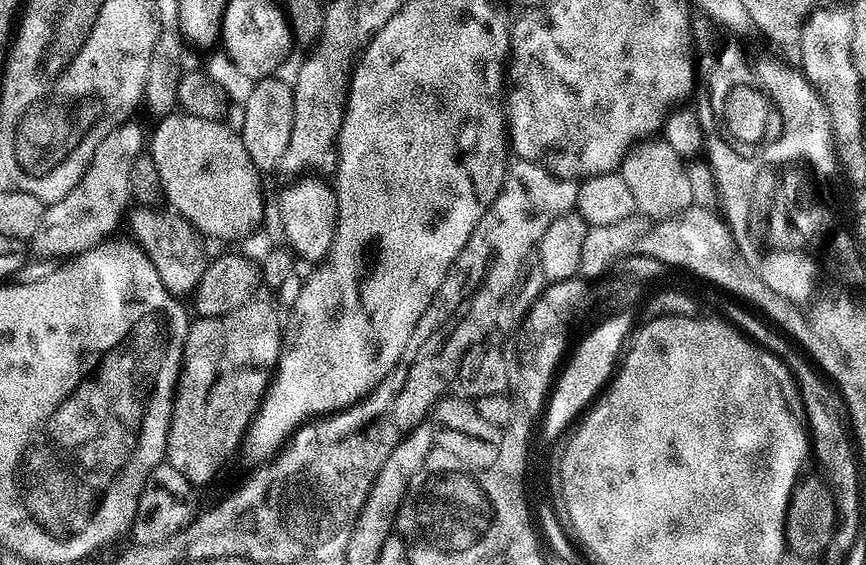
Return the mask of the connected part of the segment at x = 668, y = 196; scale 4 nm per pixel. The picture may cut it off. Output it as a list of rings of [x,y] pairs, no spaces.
[[[654,138],[649,142],[641,142],[628,151],[619,166],[622,182],[626,182],[634,206],[639,215],[652,222],[670,220],[680,212],[693,207],[690,194],[689,171],[685,161],[674,152],[663,138]]]

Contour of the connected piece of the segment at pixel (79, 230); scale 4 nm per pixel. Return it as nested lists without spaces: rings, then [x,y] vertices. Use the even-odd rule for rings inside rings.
[[[135,122],[119,124],[102,138],[78,186],[74,186],[66,198],[45,207],[42,222],[38,222],[38,230],[34,230],[30,241],[31,251],[33,248],[37,257],[60,262],[104,243],[115,233],[112,231],[122,224],[130,208],[130,170],[136,157],[141,155],[143,144],[145,147],[146,134]]]

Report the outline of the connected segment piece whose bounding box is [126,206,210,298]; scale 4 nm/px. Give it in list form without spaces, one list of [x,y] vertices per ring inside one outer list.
[[[136,206],[131,209],[126,220],[126,224],[132,227],[131,239],[140,245],[146,258],[150,258],[150,262],[154,262],[154,270],[158,270],[158,278],[162,278],[162,286],[166,286],[170,295],[177,298],[191,297],[196,291],[198,282],[202,282],[202,274],[208,269],[210,263],[208,256],[204,253],[204,240],[201,233],[197,232],[189,220],[184,219],[183,216],[179,214],[170,216],[156,211],[160,210],[155,210],[150,206]]]

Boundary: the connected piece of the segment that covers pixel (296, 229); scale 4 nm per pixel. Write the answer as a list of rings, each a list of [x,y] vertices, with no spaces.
[[[306,174],[284,187],[276,204],[280,221],[282,221],[283,237],[293,253],[301,260],[308,260],[310,264],[324,259],[333,241],[333,232],[336,229],[337,196],[335,189],[312,176]]]

